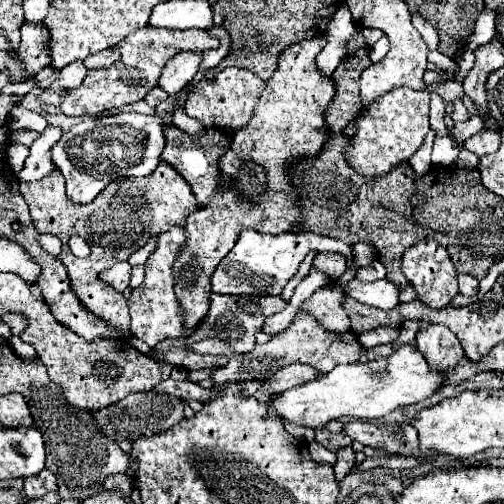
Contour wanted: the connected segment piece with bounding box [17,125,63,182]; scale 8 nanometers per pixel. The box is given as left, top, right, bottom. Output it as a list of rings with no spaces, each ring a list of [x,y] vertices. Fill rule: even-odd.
[[[49,125],[31,145],[30,154],[27,157],[24,167],[17,174],[19,180],[31,182],[41,180],[43,176],[51,174],[55,170],[55,164],[51,160],[51,148],[59,141],[63,132],[59,127]]]

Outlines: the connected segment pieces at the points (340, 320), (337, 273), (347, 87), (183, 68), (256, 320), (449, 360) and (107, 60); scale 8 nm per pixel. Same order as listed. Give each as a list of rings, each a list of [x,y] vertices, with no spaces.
[[[323,286],[315,290],[311,300],[307,300],[301,310],[313,312],[321,324],[333,332],[349,332],[349,316],[343,310],[343,298],[341,286]]]
[[[325,252],[325,254],[317,254],[313,258],[313,270],[321,270],[323,274],[327,274],[327,278],[331,282],[337,282],[345,270],[347,270],[347,258],[343,254],[337,252]]]
[[[361,48],[361,52],[357,52],[353,58],[345,60],[333,72],[335,96],[333,96],[333,102],[329,104],[327,116],[325,116],[331,132],[341,132],[361,112],[359,78],[367,66],[371,66],[369,50]]]
[[[181,52],[181,56],[173,56],[173,60],[169,60],[169,64],[165,64],[161,72],[159,86],[167,94],[179,92],[197,74],[201,58],[203,58],[201,52]]]
[[[211,294],[211,306],[201,322],[201,326],[195,330],[191,342],[197,342],[199,338],[219,338],[231,344],[231,348],[239,354],[251,352],[255,346],[255,334],[261,332],[265,318],[273,316],[275,312],[283,310],[285,302],[281,296],[227,296],[227,294]]]
[[[429,324],[425,330],[417,332],[417,348],[429,360],[431,368],[443,372],[455,368],[465,358],[457,336],[447,326],[439,324]]]
[[[101,50],[101,52],[97,52],[97,54],[93,54],[93,56],[89,56],[89,58],[85,58],[85,66],[89,68],[89,70],[93,70],[93,68],[109,68],[113,62],[117,62],[121,58],[121,54],[117,52],[117,50]]]

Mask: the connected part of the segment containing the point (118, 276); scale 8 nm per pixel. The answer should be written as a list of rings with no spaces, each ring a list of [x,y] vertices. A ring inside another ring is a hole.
[[[119,262],[113,264],[111,268],[101,272],[101,280],[105,284],[109,284],[111,288],[115,288],[117,292],[123,292],[129,286],[129,274],[131,274],[131,266],[127,262]]]

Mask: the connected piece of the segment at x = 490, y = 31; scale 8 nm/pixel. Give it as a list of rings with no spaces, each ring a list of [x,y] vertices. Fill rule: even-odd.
[[[485,8],[479,14],[477,22],[475,22],[475,32],[469,38],[467,48],[469,50],[475,50],[475,48],[491,42],[493,40],[493,34],[495,34],[495,12],[491,8]]]

